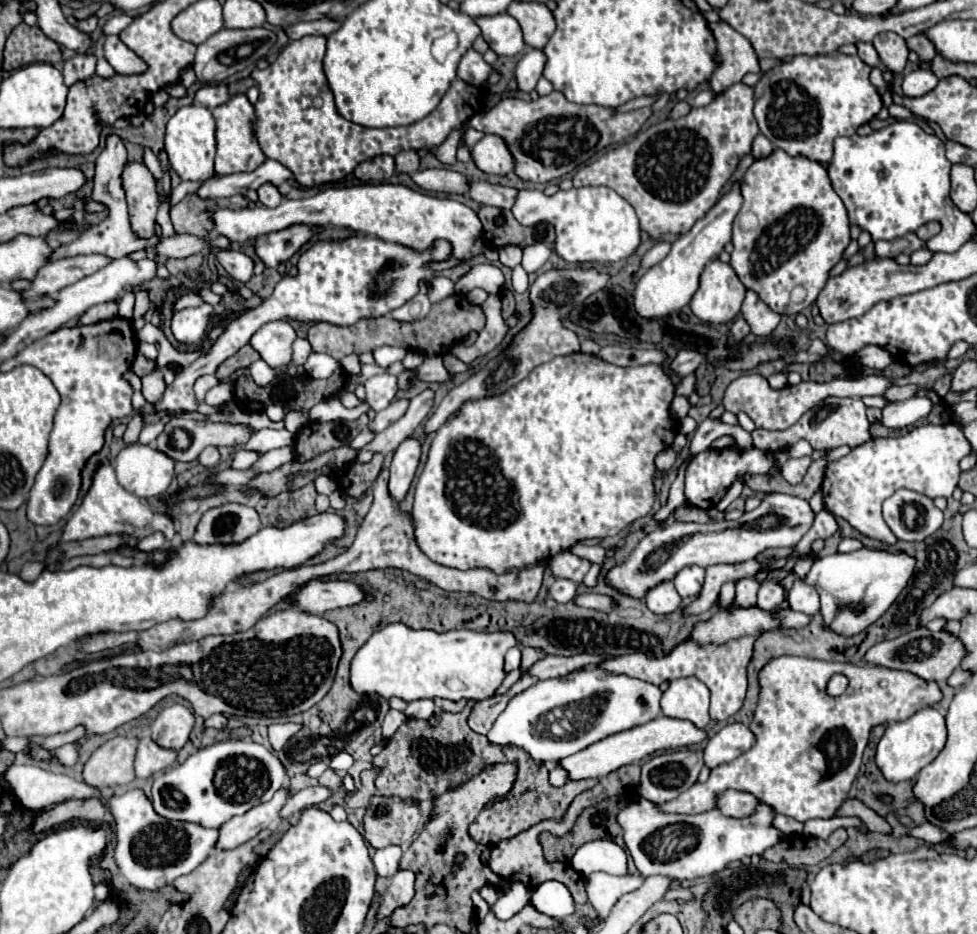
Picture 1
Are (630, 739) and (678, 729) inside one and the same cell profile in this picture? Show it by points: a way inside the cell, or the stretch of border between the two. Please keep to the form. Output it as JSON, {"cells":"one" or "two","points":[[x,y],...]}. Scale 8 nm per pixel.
{"cells":"one","points":[[654,727]]}

